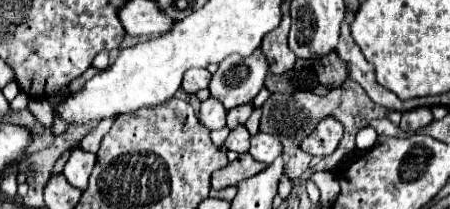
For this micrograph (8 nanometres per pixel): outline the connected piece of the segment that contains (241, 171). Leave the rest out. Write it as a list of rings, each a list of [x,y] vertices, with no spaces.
[[[243,153],[239,159],[231,161],[227,167],[223,167],[223,169],[219,169],[219,171],[213,173],[213,177],[211,177],[211,187],[213,187],[213,189],[225,189],[225,187],[237,185],[239,181],[253,177],[255,173],[263,171],[265,167],[267,167],[267,165],[255,161],[249,153]]]

